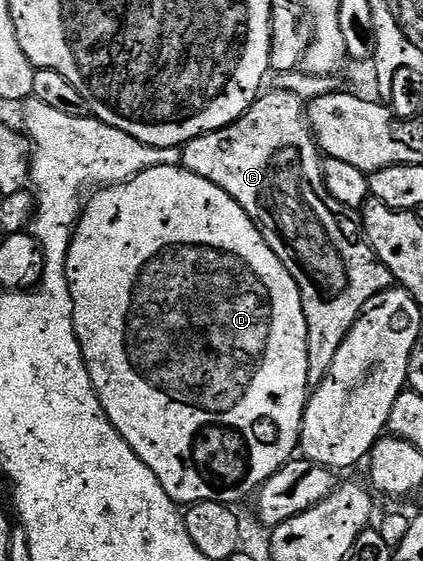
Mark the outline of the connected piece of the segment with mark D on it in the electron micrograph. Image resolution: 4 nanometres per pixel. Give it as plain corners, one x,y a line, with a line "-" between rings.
182,166
148,168
144,172
140,172
135,178
129,178
126,182
116,186
99,189
95,194
98,195
91,202
89,199
83,205
81,215
71,233
70,247
66,257
66,279
70,285
70,295
72,296
74,331
78,337
78,343
88,368
88,376
92,380
96,396
100,400
108,420
116,428
116,432
120,432
120,436
130,445
132,452
136,452
136,456
140,456
140,460
144,460
144,464
148,464
148,468
152,468
152,472
156,472
156,480
160,480
164,492
168,492
168,496
172,501
186,508
193,506
196,502
225,502
227,504
242,502
249,494
251,497
258,491
281,466
285,466
287,462
291,461
300,446
302,417
306,411
308,391
311,389
308,380
308,344
306,343
308,340
308,324
304,316
304,304
300,300
300,288
296,284
296,280
292,280
288,268
284,268
284,264
278,259
276,252
272,252
272,248
268,248
264,236
259,232
255,222
246,215
244,208
240,208
240,204
236,204
236,200
232,200
232,196
228,196
228,192
224,192
216,184
204,180
204,176
196,176
196,172
187,170

